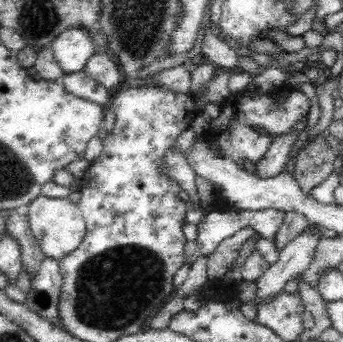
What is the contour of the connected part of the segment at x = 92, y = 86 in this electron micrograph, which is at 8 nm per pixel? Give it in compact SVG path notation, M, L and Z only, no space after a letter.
M83 70L66 73L62 81L66 91L77 98L88 100L98 105L105 105L110 102L109 88L98 83Z

